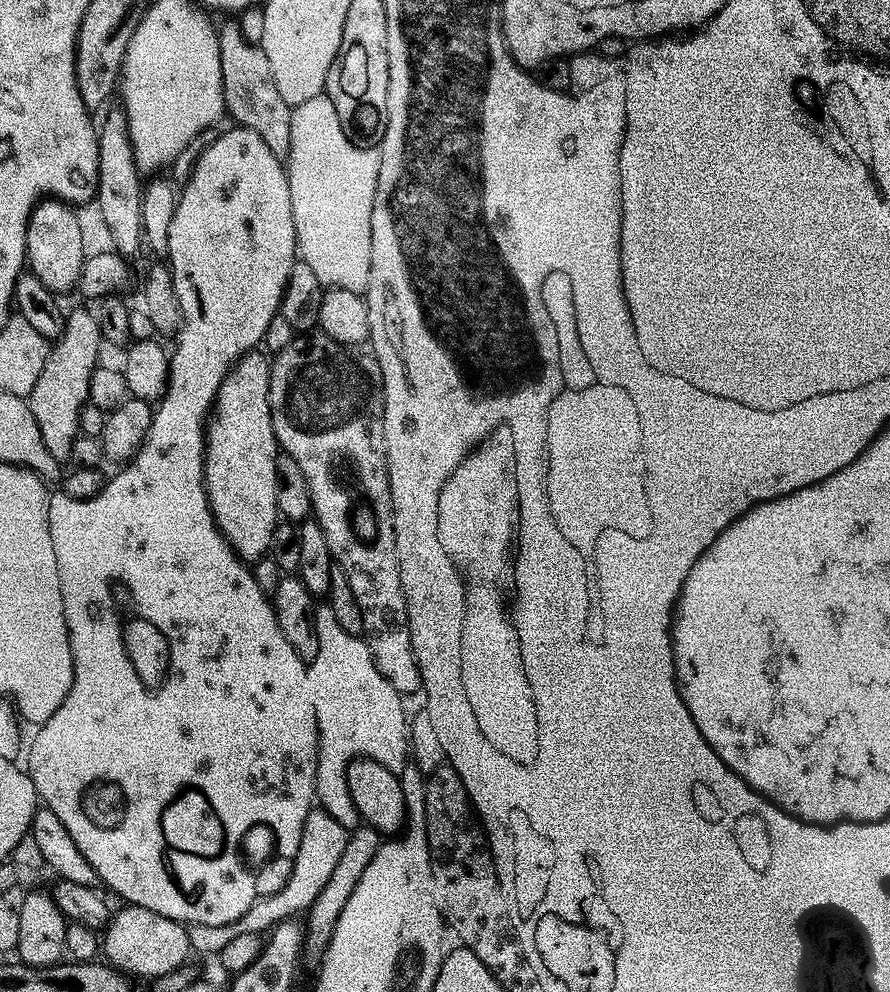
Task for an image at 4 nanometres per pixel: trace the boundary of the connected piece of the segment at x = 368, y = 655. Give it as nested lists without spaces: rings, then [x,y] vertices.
[[[319,603],[315,610],[315,625],[318,628],[318,654],[307,665],[308,670],[308,685],[310,686],[310,699],[314,702],[314,714],[316,715],[316,730],[318,733],[318,751],[316,754],[316,782],[317,785],[324,786],[324,784],[340,784],[340,786],[347,785],[348,782],[348,766],[353,760],[357,758],[367,758],[378,762],[382,766],[386,766],[394,773],[401,772],[404,765],[410,760],[410,720],[406,715],[404,716],[404,704],[401,693],[394,690],[394,686],[390,686],[390,682],[386,682],[386,678],[382,678],[382,674],[378,670],[378,666],[372,657],[372,651],[368,648],[368,643],[360,636],[350,635],[348,631],[342,630],[342,626],[338,625],[338,620],[334,615],[334,610],[331,603]]]

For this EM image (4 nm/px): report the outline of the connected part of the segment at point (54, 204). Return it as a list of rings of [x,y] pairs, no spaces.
[[[44,198],[33,207],[26,234],[26,264],[30,271],[55,294],[68,292],[80,282],[80,271],[86,259],[84,232],[76,216],[60,198]]]

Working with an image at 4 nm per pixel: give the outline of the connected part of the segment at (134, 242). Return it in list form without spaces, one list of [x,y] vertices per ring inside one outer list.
[[[122,108],[110,111],[103,124],[99,125],[99,186],[95,194],[100,216],[110,234],[111,247],[117,255],[132,258],[142,241],[142,195],[143,181],[133,156],[129,138],[128,116]]]

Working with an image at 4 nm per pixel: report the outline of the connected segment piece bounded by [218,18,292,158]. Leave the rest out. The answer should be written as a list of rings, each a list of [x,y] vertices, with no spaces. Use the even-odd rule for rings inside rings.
[[[228,18],[218,28],[220,38],[220,61],[222,70],[228,74],[232,72],[238,76],[234,84],[234,114],[231,119],[237,125],[248,122],[248,128],[274,150],[274,154],[284,158],[288,155],[288,142],[290,138],[290,114],[292,108],[286,102],[282,102],[282,94],[278,94],[278,86],[274,82],[274,74],[270,71],[270,61],[266,59],[263,47],[251,44],[246,40],[240,29],[239,19]],[[240,104],[240,108],[236,108]]]

